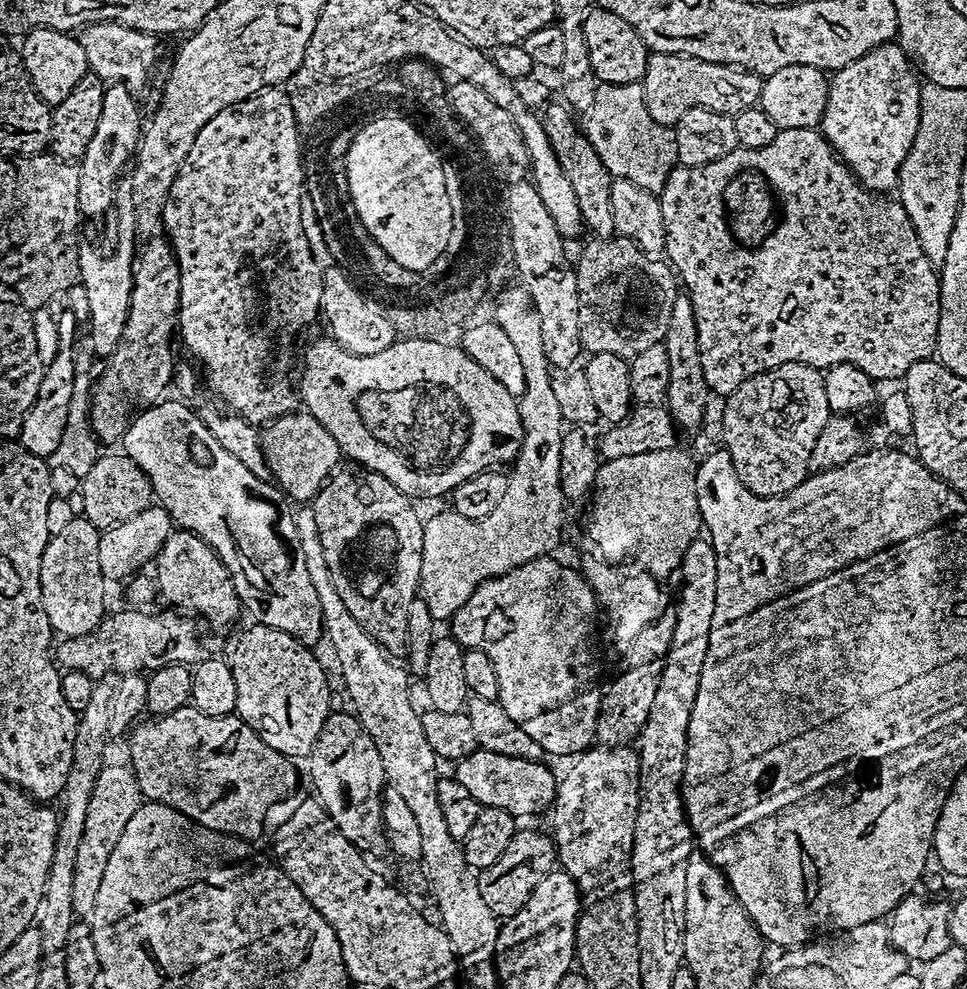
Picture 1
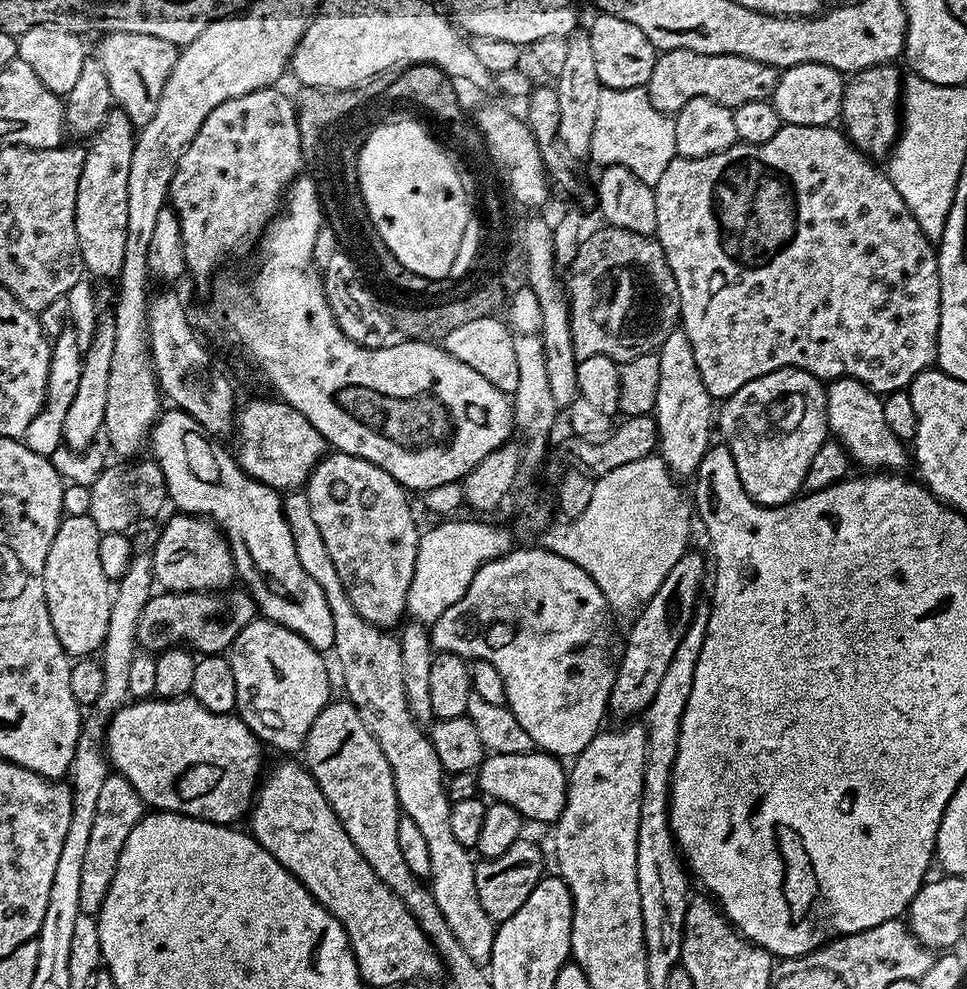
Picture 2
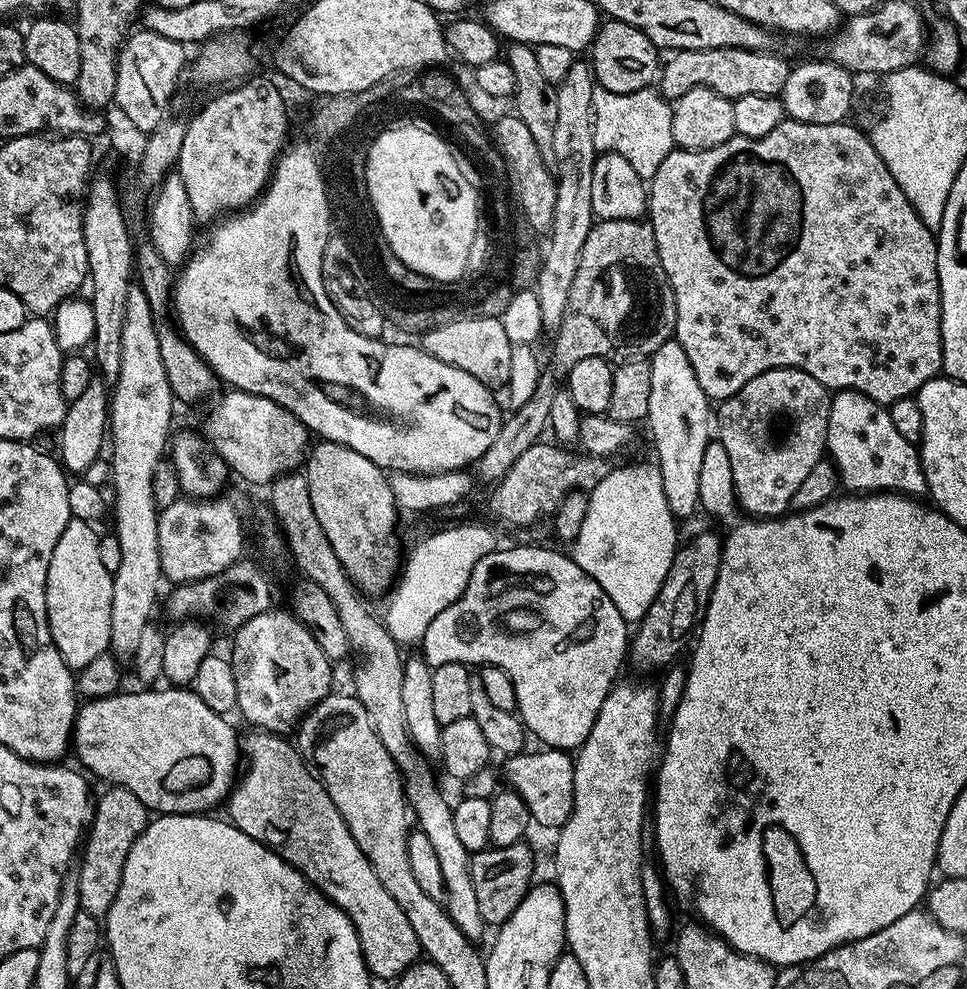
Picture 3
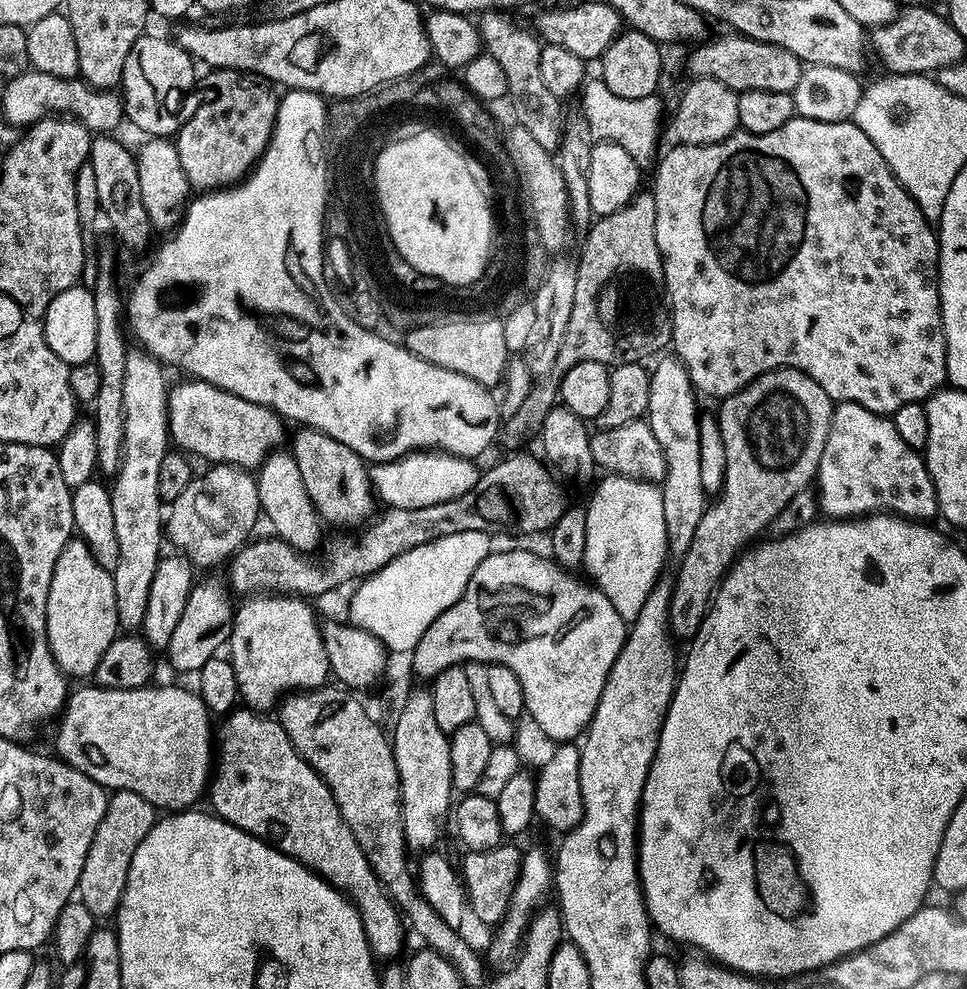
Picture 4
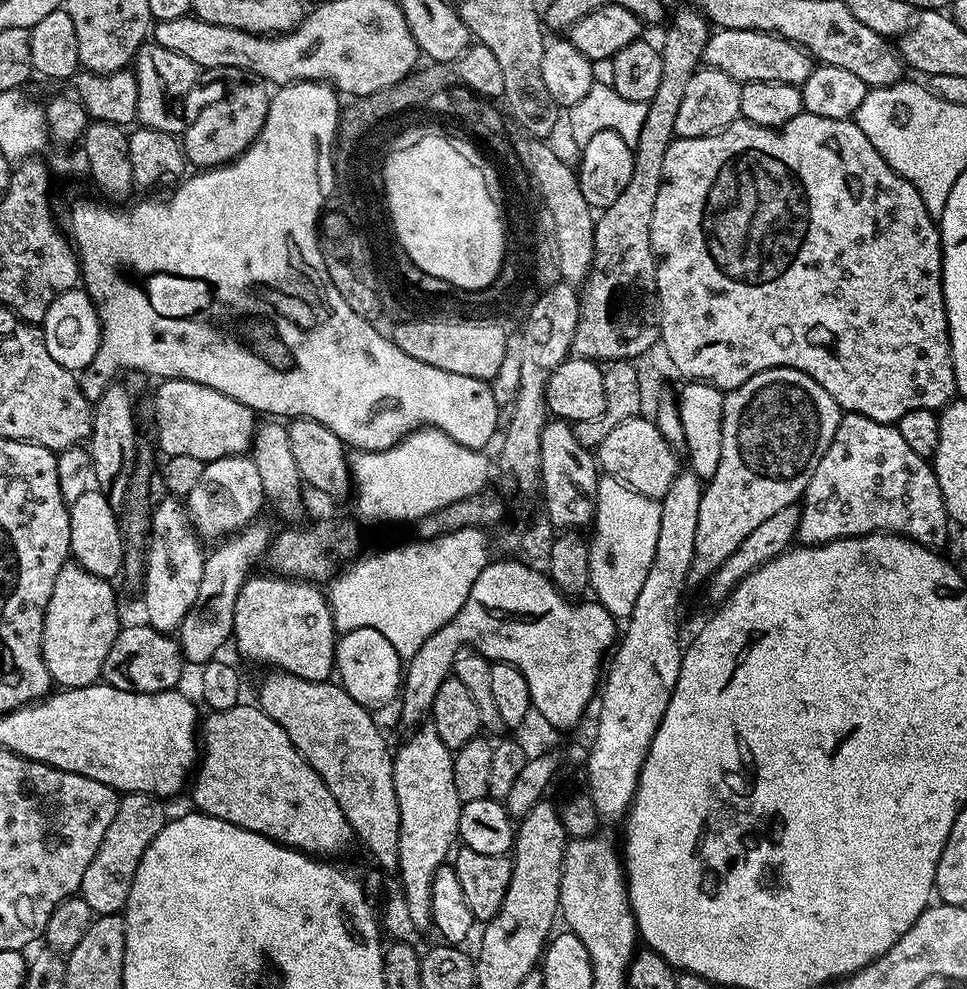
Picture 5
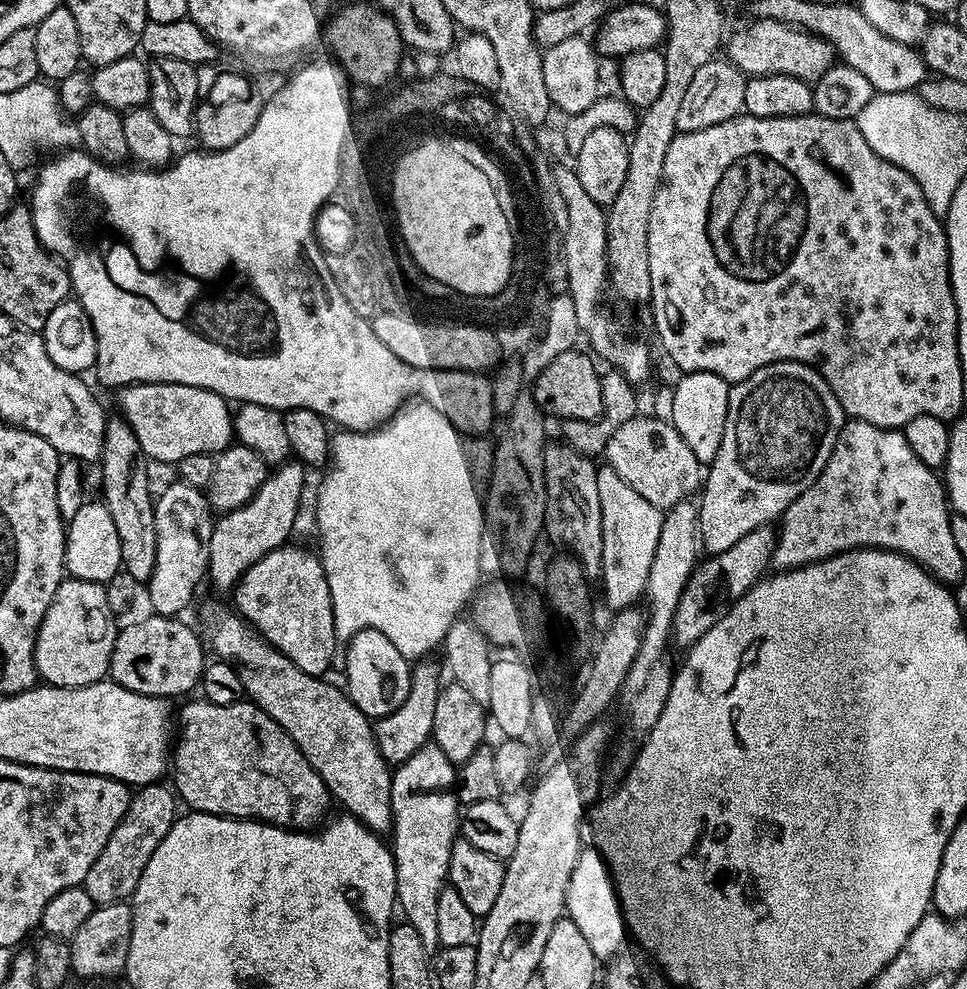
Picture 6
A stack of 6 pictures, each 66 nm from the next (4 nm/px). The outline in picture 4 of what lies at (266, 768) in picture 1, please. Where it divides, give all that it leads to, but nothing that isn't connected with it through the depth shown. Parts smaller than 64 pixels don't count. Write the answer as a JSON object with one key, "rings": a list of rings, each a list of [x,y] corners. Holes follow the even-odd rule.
{"rings":[[[99,686],[91,687],[80,688],[77,692],[75,689],[69,695],[63,713],[55,725],[55,727],[57,726],[55,755],[63,760],[65,764],[69,764],[71,768],[77,768],[82,774],[94,778],[94,782],[98,782],[106,790],[142,794],[142,798],[146,798],[146,802],[150,802],[158,810],[191,809],[195,805],[192,803],[203,792],[205,795],[206,789],[210,784],[210,777],[214,772],[214,724],[212,728],[213,717],[209,713],[208,707],[204,705],[204,701],[200,699],[195,691],[187,692],[184,688],[152,688],[153,686],[145,686],[135,688],[134,690],[114,690],[113,688],[102,688]]]}

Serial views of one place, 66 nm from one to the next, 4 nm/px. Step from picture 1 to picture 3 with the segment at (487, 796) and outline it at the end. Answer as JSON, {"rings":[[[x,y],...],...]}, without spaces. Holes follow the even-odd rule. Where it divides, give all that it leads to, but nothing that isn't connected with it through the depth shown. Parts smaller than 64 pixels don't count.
{"rings":[[[545,747],[544,752],[525,750],[503,761],[502,776],[507,787],[526,802],[533,821],[548,828],[565,824],[574,806],[574,760],[565,749]]]}

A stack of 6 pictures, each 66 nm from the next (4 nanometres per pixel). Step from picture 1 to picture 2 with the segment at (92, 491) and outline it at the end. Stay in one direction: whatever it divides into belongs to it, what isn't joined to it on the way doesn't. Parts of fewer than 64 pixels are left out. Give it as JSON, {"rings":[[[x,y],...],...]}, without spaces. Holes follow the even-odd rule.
{"rings":[[[147,462],[141,468],[123,468],[122,465],[105,466],[96,481],[87,489],[88,508],[86,515],[98,526],[101,534],[127,533],[128,527],[139,516],[156,516],[169,503],[168,491],[162,472],[154,462]]]}

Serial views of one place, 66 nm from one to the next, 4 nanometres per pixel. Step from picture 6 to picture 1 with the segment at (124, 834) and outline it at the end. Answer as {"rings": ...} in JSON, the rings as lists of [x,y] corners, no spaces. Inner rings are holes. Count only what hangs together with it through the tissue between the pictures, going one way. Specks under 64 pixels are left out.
{"rings":[[[105,763],[98,774],[98,782],[94,782],[94,791],[90,794],[89,809],[86,810],[86,830],[82,834],[82,843],[78,846],[78,859],[74,865],[74,883],[72,884],[74,910],[77,917],[91,917],[94,902],[98,902],[98,890],[102,886],[102,877],[110,863],[110,853],[122,839],[126,830],[126,822],[134,815],[142,803],[140,787],[136,773],[127,763]]]}

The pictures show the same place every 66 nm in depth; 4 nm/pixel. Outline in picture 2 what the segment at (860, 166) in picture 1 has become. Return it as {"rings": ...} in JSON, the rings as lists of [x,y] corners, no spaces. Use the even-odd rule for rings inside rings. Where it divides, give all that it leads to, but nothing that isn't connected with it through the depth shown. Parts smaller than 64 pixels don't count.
{"rings":[[[891,63],[864,68],[844,85],[844,97],[838,115],[842,131],[861,152],[872,158],[889,155],[902,127],[902,75],[896,67],[895,63]]]}

